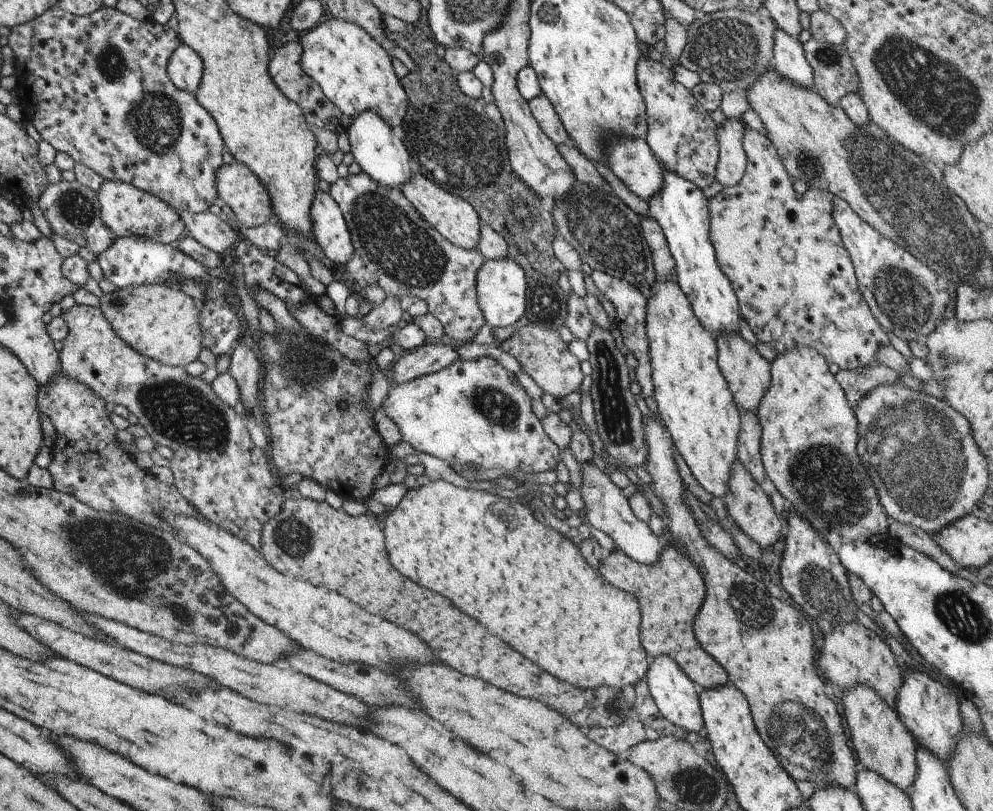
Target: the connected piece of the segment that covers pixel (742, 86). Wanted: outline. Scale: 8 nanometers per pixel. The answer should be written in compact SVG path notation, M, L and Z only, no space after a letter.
M725 9L697 15L686 27L687 42L677 63L697 72L701 81L717 84L722 92L744 92L771 66L775 29L772 18L762 9L756 12Z

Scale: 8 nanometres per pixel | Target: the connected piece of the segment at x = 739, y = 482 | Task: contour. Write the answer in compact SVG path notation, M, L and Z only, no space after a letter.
M737 459L730 466L727 486L727 490L721 498L726 508L727 516L731 517L734 523L749 538L752 538L761 549L773 544L781 536L782 531L781 522L779 522L780 518L775 514L769 502L767 488L764 485L758 485Z

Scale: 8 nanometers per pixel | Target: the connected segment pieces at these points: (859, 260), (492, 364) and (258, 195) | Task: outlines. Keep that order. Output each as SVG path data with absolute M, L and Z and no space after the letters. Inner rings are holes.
M835 196L832 198L831 214L841 237L843 248L850 256L857 288L860 290L873 318L884 331L892 332L901 340L922 341L941 320L945 305L949 300L946 290L937 288L937 275L910 252L898 247L890 238L879 234L872 226L861 220L842 198Z
M481 357L470 361L457 358L437 372L391 385L381 408L397 425L402 441L415 451L430 454L447 463L503 468L510 473L555 472L561 458L560 450L544 434L540 420L531 411L529 401L529 396L513 375L492 358Z
M244 164L221 165L215 175L217 198L235 214L240 226L259 226L275 217L266 188Z

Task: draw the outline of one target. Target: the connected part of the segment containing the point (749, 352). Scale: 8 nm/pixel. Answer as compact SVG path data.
M721 333L714 341L717 347L716 363L735 404L739 406L739 410L755 414L756 406L770 382L769 363L739 333Z

